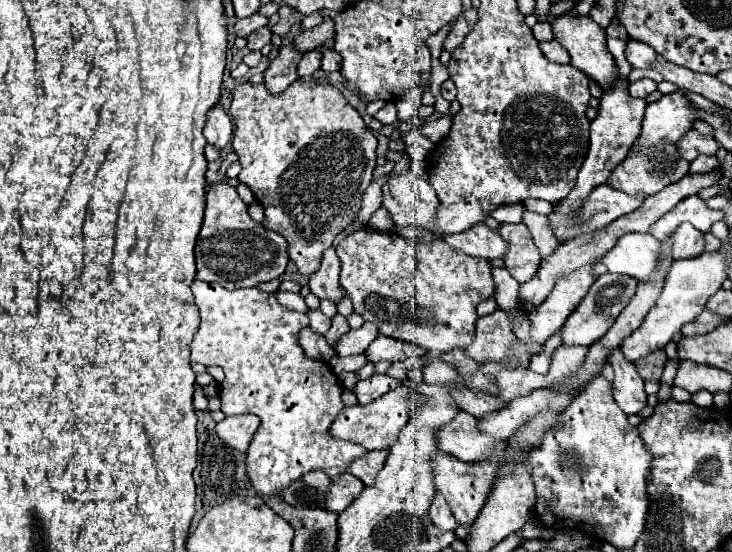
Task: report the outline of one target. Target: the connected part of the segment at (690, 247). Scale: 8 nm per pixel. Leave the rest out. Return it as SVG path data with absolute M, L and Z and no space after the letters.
M688 223L680 225L672 235L672 257L688 259L698 257L700 253L704 253L704 235Z

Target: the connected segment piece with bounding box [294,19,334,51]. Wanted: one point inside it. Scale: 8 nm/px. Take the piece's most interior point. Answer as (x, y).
(311, 38)

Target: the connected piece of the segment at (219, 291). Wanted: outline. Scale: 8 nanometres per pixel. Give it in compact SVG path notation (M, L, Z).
M194 279L192 293L200 309L200 327L190 343L190 359L204 365L220 365L224 369L224 381L220 383L220 399L224 415L252 413L260 417L260 427L246 451L246 473L256 493L264 499L280 497L296 479L308 471L324 471L330 479L346 473L356 457L368 453L354 441L342 441L330 435L332 421L344 409L342 387L334 381L334 371L328 363L306 357L298 343L298 331L308 327L308 315L288 311L278 305L274 293L264 293L256 287L228 291L218 283Z

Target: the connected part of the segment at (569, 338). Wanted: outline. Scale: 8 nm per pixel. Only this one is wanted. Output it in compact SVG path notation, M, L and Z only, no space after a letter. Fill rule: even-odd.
M616 273L600 275L594 281L594 285L590 287L590 293L576 307L576 313L572 313L572 317L568 317L568 321L564 323L564 327L560 331L562 345L568 345L568 347L572 347L572 345L584 345L584 347L594 345L612 327L612 323L616 321L620 311L628 305L628 301L632 299L634 293L636 293L636 279L616 275Z

